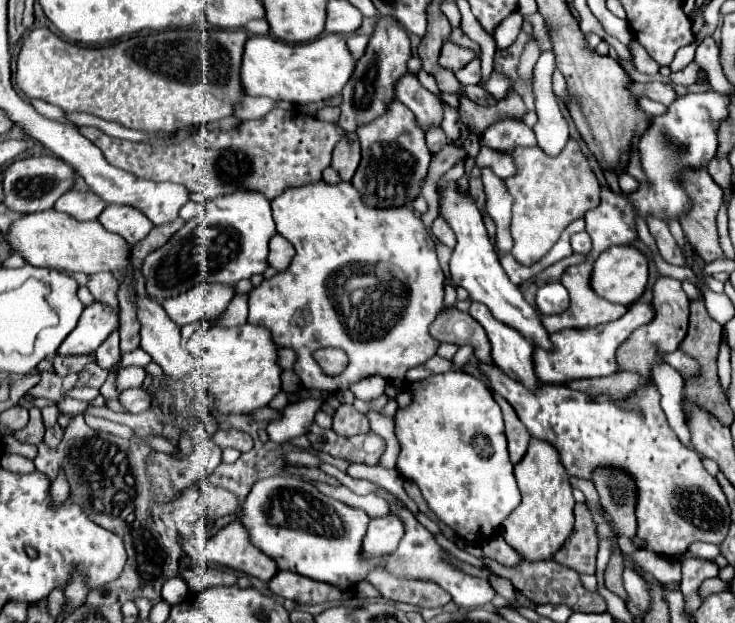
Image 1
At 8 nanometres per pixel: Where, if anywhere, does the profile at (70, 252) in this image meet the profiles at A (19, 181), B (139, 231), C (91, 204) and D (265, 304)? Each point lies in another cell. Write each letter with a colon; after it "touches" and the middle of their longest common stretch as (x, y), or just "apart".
A: touches (37, 211)
B: touches (113, 232)
C: touches (73, 217)
D: apart

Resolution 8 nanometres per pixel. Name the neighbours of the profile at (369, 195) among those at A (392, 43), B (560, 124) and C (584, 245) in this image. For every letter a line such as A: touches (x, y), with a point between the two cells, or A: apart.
A: touches (377, 116)
B: apart
C: apart

